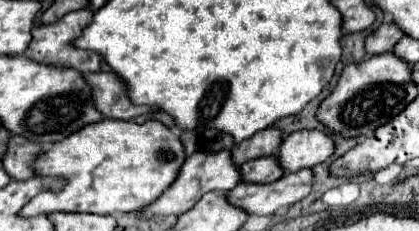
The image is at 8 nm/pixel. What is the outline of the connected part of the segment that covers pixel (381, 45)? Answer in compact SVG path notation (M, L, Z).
M383 22L373 34L365 38L365 52L367 54L389 52L401 38L403 38L403 32L395 28L393 22Z

